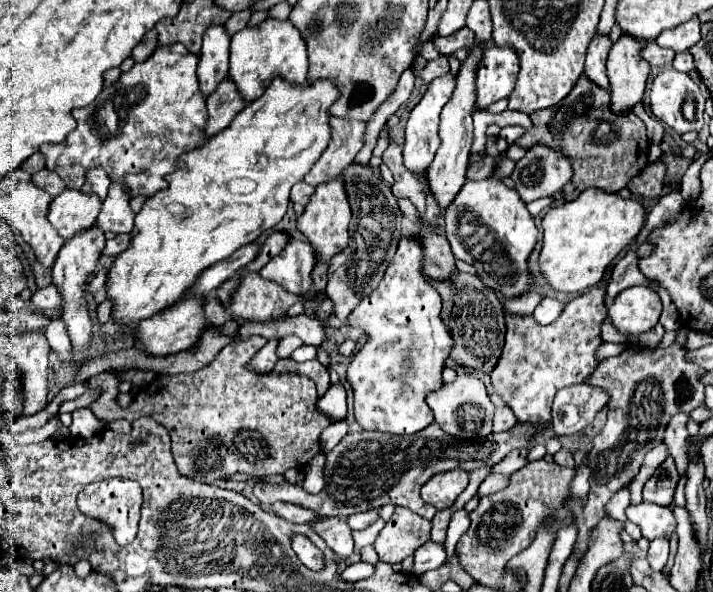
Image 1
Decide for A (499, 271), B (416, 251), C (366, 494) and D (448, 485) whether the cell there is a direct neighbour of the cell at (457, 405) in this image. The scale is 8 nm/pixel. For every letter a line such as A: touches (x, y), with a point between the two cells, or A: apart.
A: apart
B: touches (428, 405)
C: touches (455, 436)
D: apart

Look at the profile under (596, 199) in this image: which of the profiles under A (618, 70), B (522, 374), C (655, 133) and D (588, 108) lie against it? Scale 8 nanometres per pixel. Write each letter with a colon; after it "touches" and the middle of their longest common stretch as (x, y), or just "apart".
A: apart
B: touches (586, 291)
C: apart
D: touches (593, 187)

